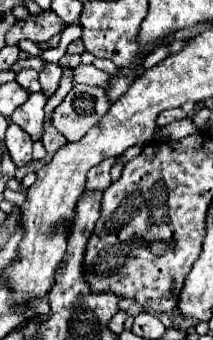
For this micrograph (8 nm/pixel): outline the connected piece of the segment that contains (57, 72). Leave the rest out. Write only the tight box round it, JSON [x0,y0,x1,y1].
[39,64,63,98]

